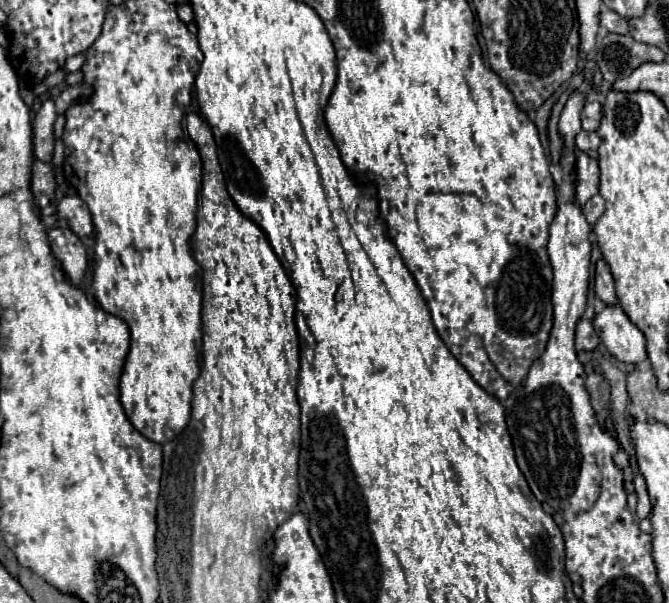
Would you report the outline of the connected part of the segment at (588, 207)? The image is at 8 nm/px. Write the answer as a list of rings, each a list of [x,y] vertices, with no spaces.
[[[596,194],[596,196],[592,196],[592,198],[584,204],[582,214],[586,216],[586,222],[592,226],[592,224],[598,220],[598,216],[602,214],[602,210],[604,210],[604,200],[602,200],[600,194]]]

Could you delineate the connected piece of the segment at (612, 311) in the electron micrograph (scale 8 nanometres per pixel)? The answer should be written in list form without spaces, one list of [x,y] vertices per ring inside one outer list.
[[[606,306],[594,318],[594,330],[608,352],[626,364],[638,364],[648,358],[644,334],[628,320],[620,306]]]

